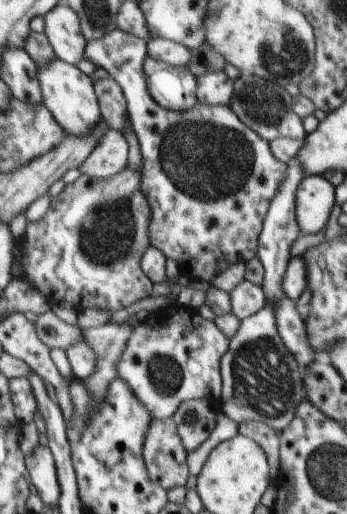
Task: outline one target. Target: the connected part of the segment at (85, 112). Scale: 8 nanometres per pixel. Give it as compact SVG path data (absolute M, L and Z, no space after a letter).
M55 59L47 65L38 65L38 72L44 104L59 121L64 131L76 137L86 137L102 122L99 99L96 97L95 86L89 77L77 69L77 65L69 64L63 59Z

